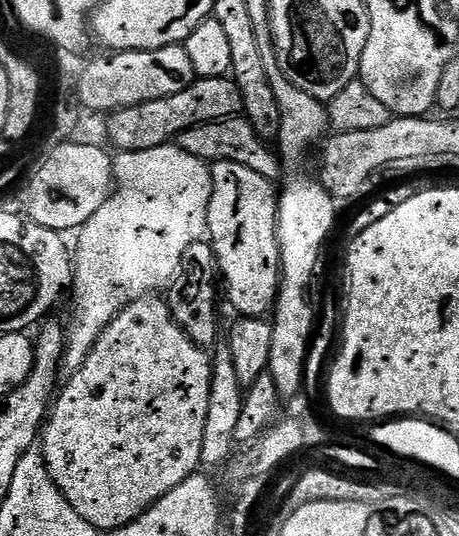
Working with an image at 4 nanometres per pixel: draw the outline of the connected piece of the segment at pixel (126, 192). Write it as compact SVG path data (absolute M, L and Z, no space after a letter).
M176 145L144 149L143 151L124 151L115 154L113 160L114 184L110 198L104 201L104 205L100 205L100 209L96 209L96 213L80 228L76 235L76 238L78 238L78 251L76 247L76 258L73 260L74 282L72 284L72 292L74 291L74 316L70 319L70 327L68 323L64 331L65 351L62 354L62 367L65 370L68 369L67 372L70 373L78 371L80 365L84 365L84 361L88 357L90 350L96 345L100 333L104 333L106 326L122 312L122 308L132 305L136 300L144 298L145 295L165 292L180 269L180 261L184 257L184 249L188 249L188 245L193 243L203 242L208 235L206 218L208 217L208 205L212 201L210 164L205 163L200 157L192 157L192 153L184 153L184 149L180 149Z

